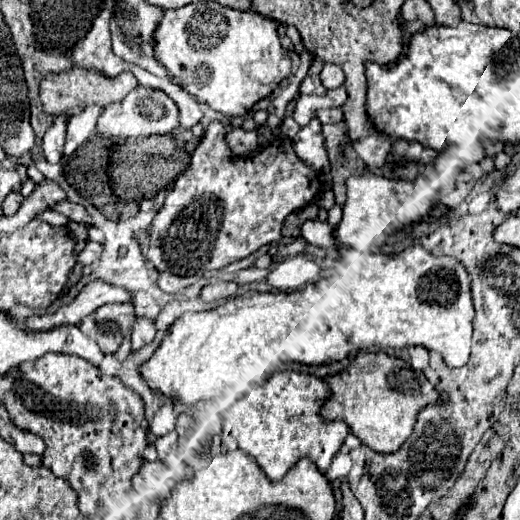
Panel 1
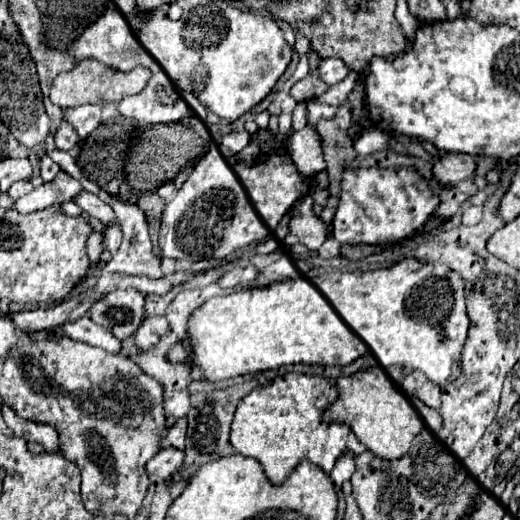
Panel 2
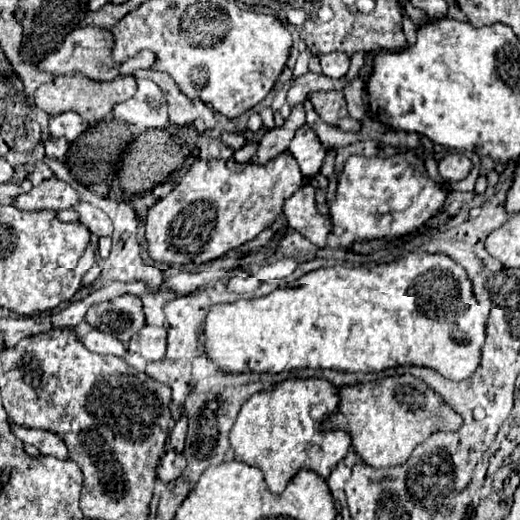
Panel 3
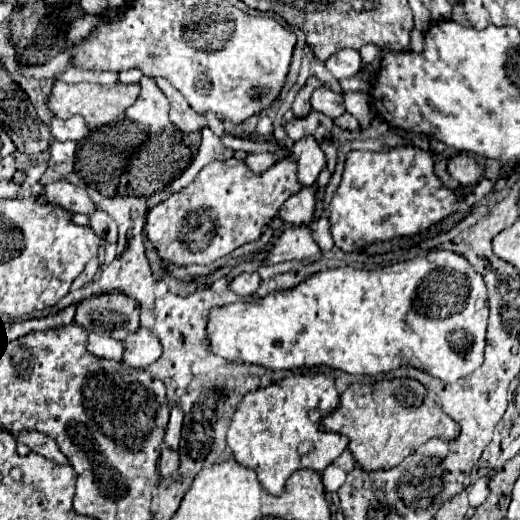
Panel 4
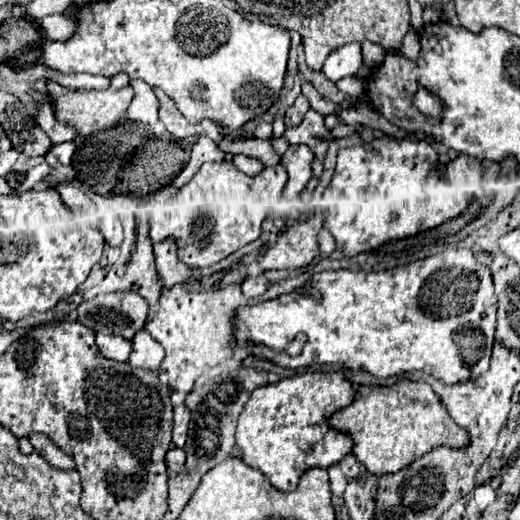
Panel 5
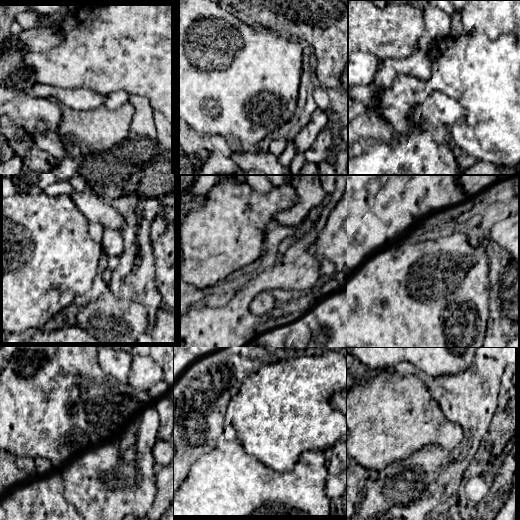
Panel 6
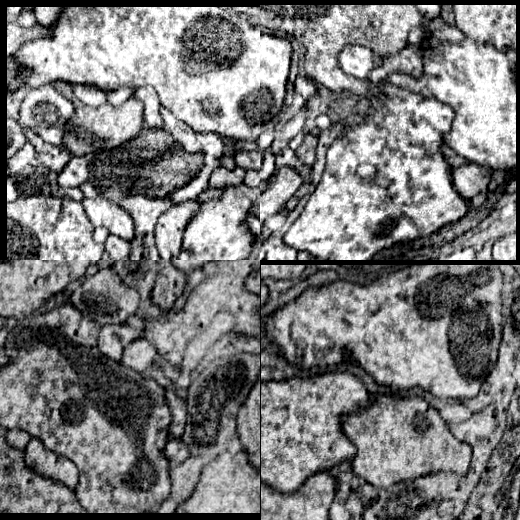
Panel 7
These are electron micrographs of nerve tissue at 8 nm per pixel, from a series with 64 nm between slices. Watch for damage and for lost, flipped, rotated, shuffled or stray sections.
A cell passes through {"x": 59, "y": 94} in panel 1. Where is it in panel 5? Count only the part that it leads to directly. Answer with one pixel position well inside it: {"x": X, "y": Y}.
{"x": 88, "y": 111}

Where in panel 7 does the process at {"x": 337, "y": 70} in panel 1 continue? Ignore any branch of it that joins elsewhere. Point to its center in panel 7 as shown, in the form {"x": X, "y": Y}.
{"x": 357, "y": 62}

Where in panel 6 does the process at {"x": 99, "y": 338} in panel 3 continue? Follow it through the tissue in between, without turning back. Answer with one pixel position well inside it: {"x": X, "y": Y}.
{"x": 117, "y": 363}

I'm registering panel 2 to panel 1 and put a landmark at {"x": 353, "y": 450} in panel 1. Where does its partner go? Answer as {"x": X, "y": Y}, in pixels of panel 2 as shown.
{"x": 356, "y": 451}

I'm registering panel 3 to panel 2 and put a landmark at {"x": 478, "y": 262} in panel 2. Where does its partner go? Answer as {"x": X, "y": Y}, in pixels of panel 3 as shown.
{"x": 476, "y": 258}

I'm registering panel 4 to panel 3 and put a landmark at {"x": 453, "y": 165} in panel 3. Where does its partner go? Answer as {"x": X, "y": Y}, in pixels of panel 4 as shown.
{"x": 459, "y": 166}

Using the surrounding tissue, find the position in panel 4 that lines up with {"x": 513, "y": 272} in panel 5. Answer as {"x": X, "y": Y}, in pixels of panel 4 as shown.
{"x": 509, "y": 272}

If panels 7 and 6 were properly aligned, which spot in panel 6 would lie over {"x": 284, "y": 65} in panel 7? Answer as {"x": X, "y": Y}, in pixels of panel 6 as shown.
{"x": 297, "y": 72}

